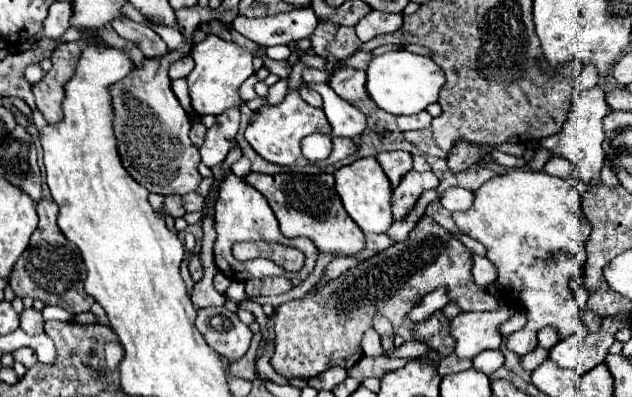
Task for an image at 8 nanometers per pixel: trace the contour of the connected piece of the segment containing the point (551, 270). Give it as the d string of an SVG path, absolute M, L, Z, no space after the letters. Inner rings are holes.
M512 169L486 181L472 207L452 213L452 219L460 231L486 247L486 257L496 265L498 281L512 289L514 303L528 317L526 325L506 339L512 353L522 357L534 351L536 333L544 327L554 327L560 339L582 329L568 283L586 263L586 241L592 227L570 179L552 177L544 171Z

